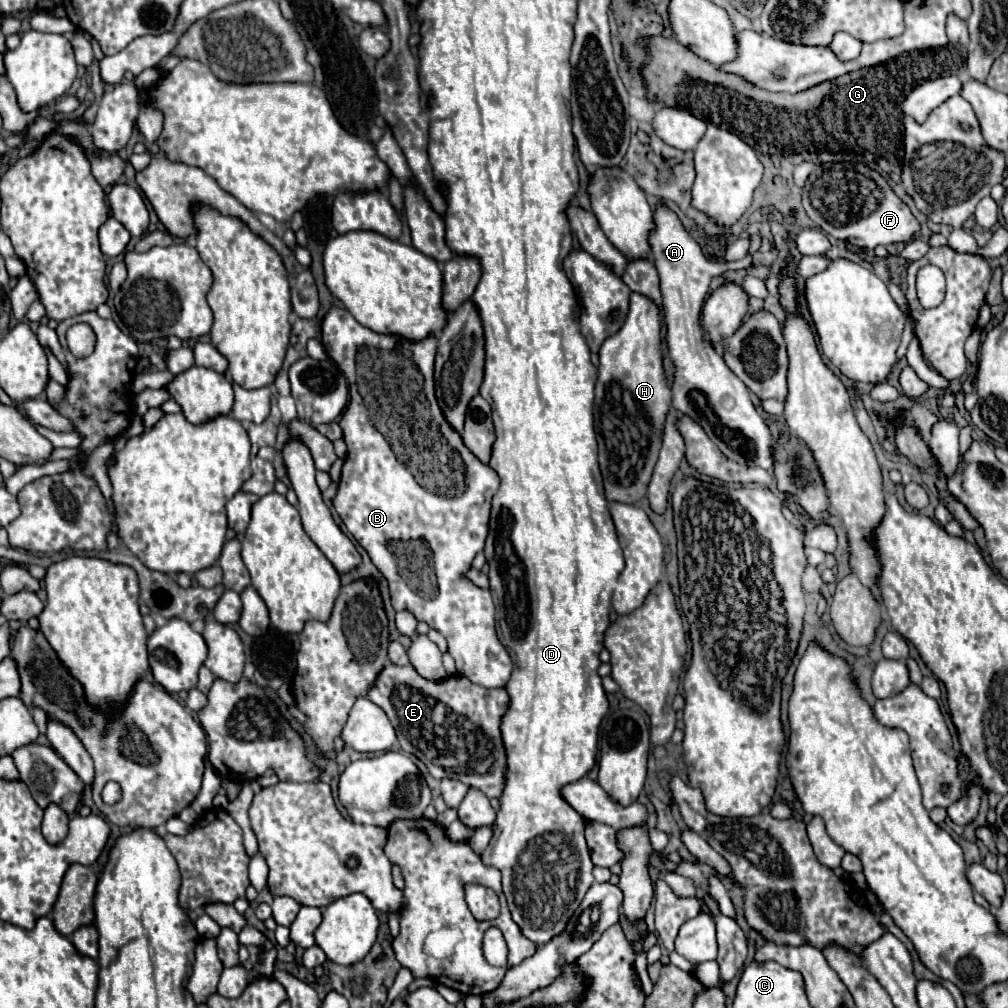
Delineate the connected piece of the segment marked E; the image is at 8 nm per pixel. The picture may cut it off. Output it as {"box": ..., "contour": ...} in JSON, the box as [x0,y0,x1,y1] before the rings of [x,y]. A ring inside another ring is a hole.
{"box":[368,662,508,798],"contour":[[[388,662],[376,680],[376,686],[368,692],[368,698],[388,714],[402,750],[414,754],[420,762],[424,762],[426,768],[430,770],[430,776],[438,780],[454,778],[470,788],[478,788],[488,798],[500,798],[504,788],[504,770],[506,770],[504,746],[500,738],[500,718],[508,708],[508,694],[504,688],[488,690],[458,674],[438,682],[424,680],[414,670],[414,666],[410,664],[396,666]]]}

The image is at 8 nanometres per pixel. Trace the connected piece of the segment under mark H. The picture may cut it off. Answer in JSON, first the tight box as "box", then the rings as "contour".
{"box":[594,294,672,504],"contour":[[[632,294],[630,312],[622,328],[606,338],[600,348],[600,368],[596,382],[596,400],[594,400],[594,430],[598,438],[598,462],[604,476],[606,500],[636,504],[648,490],[658,450],[662,446],[664,418],[668,414],[672,392],[664,378],[662,370],[662,352],[660,352],[660,316],[654,302],[640,294]]]}

